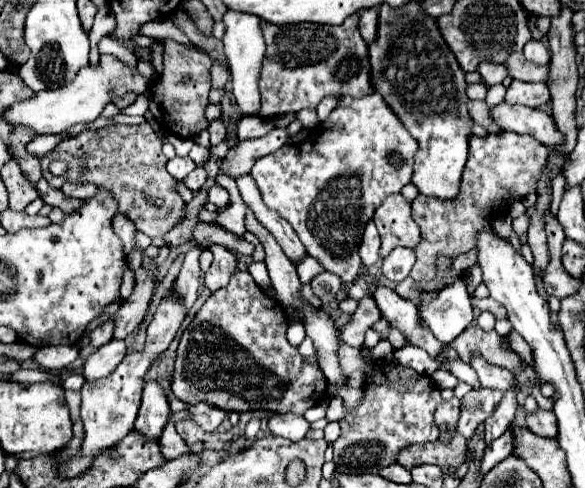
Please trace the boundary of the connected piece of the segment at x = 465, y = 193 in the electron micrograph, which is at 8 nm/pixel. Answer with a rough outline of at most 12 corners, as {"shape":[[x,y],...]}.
{"shape":[[515,132],[471,138],[455,200],[419,194],[410,276],[475,248],[537,192],[547,148]]}

